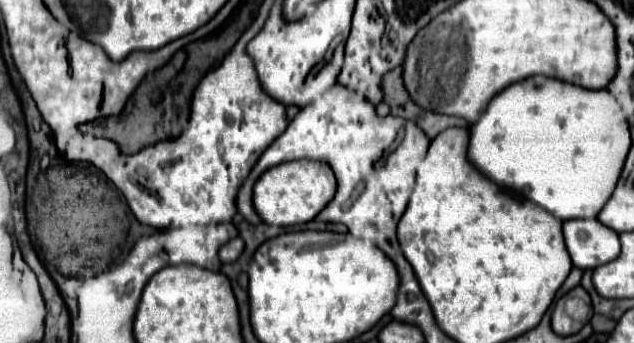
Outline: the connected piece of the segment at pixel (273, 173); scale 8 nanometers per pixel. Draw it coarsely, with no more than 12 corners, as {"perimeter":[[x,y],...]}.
{"perimeter":[[316,160],[266,170],[252,202],[262,222],[314,220],[336,178]]}

